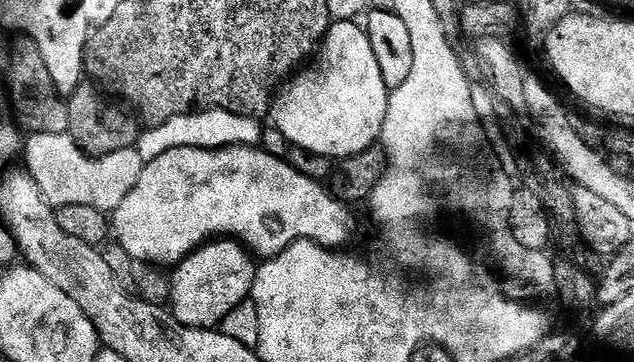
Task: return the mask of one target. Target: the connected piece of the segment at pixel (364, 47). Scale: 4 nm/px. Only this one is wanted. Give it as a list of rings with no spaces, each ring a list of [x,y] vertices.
[[[333,20],[318,56],[311,62],[312,69],[297,72],[279,90],[274,101],[274,127],[290,144],[343,159],[373,148],[381,140],[390,86],[370,45],[367,28],[356,24],[360,23]]]

